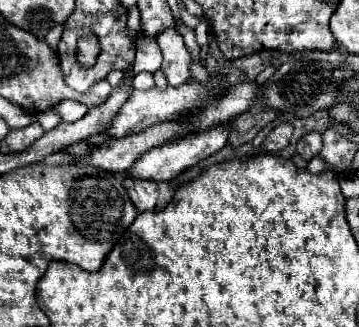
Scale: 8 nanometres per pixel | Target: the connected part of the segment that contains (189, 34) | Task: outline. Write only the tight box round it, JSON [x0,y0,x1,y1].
[175,20,201,60]

